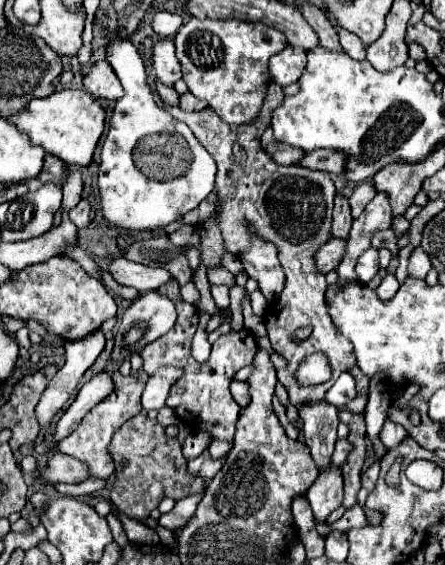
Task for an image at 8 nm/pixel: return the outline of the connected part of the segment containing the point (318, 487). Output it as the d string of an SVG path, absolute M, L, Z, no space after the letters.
M330 466L326 472L322 472L308 488L306 498L312 506L314 520L326 522L326 516L342 504L342 468Z

